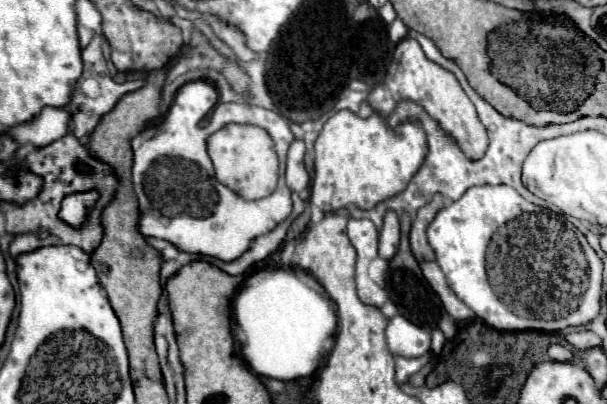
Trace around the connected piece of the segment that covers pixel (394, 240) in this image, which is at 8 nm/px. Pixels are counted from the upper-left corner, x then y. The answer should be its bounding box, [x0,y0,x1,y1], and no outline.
[380,212,400,260]

